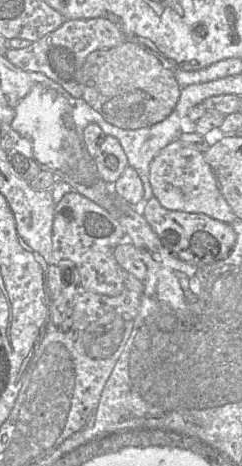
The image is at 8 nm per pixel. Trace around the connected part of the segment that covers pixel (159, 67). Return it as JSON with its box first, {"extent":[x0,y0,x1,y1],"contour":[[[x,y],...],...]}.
{"extent":[82,39,181,129],"contour":[[[128,39],[123,44],[91,53],[82,67],[83,98],[105,121],[121,129],[150,127],[167,118],[174,110],[181,91],[173,71],[142,43]]]}

